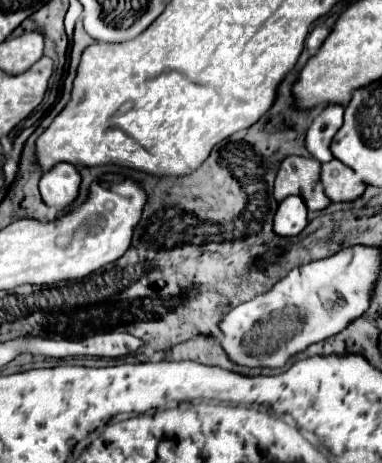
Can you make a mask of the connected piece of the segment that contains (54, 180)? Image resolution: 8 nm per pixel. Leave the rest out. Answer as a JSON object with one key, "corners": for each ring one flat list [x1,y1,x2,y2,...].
{"corners":[[57,163,47,173,43,173,39,181,39,191,47,205,65,209,77,197,79,183,81,183,81,177,75,165]]}

